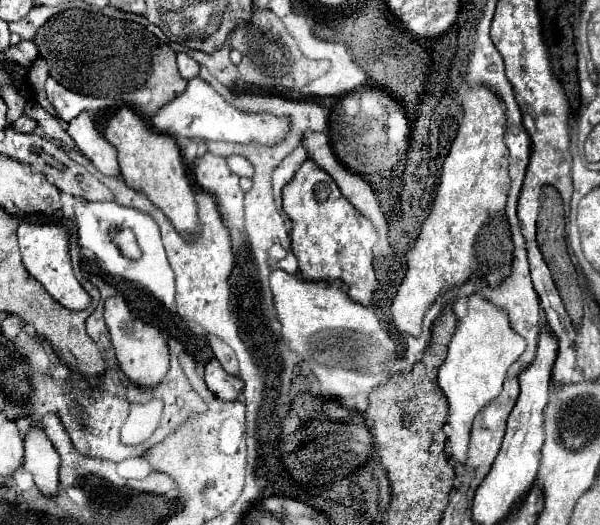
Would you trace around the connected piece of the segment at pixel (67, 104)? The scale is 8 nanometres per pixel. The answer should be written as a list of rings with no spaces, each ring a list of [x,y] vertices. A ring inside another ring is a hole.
[[[51,76],[45,82],[47,88],[47,98],[53,104],[53,108],[57,110],[59,118],[63,118],[65,122],[73,120],[77,114],[81,114],[83,110],[87,112],[97,112],[101,108],[119,104],[119,100],[107,100],[107,98],[95,98],[95,96],[83,96],[83,94],[75,94],[71,90],[67,90],[65,86],[61,86],[57,80],[53,80]]]

